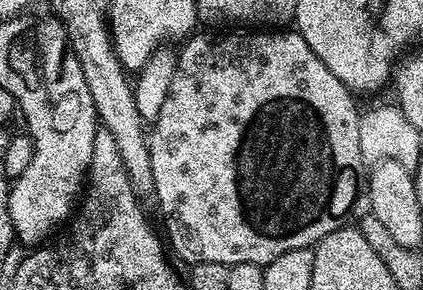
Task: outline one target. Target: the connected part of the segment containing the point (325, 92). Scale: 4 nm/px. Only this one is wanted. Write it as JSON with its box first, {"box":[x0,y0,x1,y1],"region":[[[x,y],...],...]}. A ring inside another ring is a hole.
{"box":[147,29,365,265],"region":[[[207,29],[204,35],[195,33],[190,36],[182,44],[183,48],[178,48],[176,61],[176,72],[173,73],[172,84],[169,85],[168,97],[165,99],[164,105],[161,107],[160,113],[157,114],[153,126],[149,131],[147,140],[147,148],[149,149],[149,165],[153,173],[153,199],[159,202],[159,211],[163,214],[163,227],[166,242],[169,244],[170,250],[180,255],[187,265],[196,263],[197,261],[221,261],[228,265],[233,263],[257,263],[266,265],[272,263],[277,257],[281,257],[281,253],[289,253],[297,249],[311,249],[316,243],[321,242],[329,233],[333,233],[338,227],[344,226],[347,214],[351,211],[351,206],[355,203],[355,198],[360,198],[361,183],[359,187],[359,170],[365,166],[365,160],[361,153],[361,129],[359,128],[360,108],[355,108],[356,96],[341,81],[337,81],[337,77],[333,77],[333,73],[329,73],[329,69],[325,66],[325,61],[321,61],[321,57],[317,57],[317,53],[313,53],[313,49],[309,49],[309,45],[305,41],[305,37],[301,37],[299,32],[294,29],[223,29],[231,31],[223,31],[220,35],[214,35],[214,30]]]}

